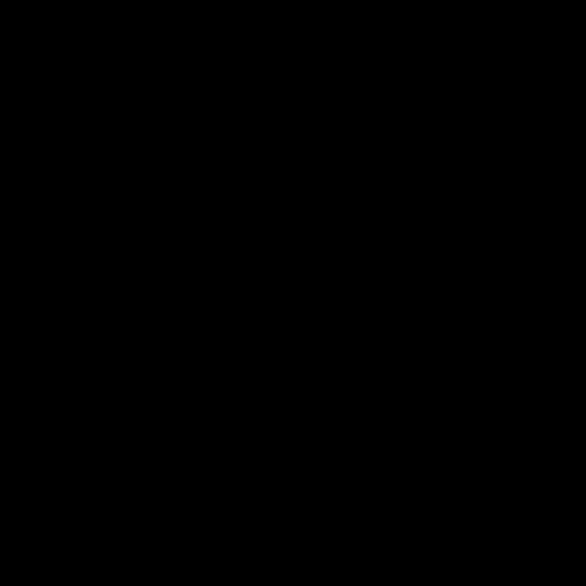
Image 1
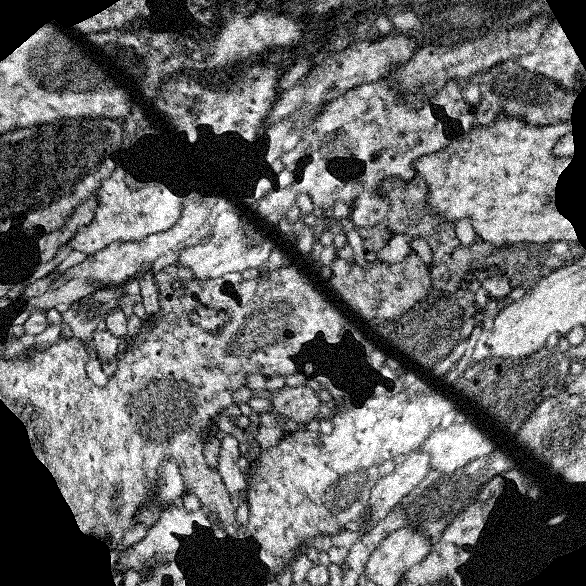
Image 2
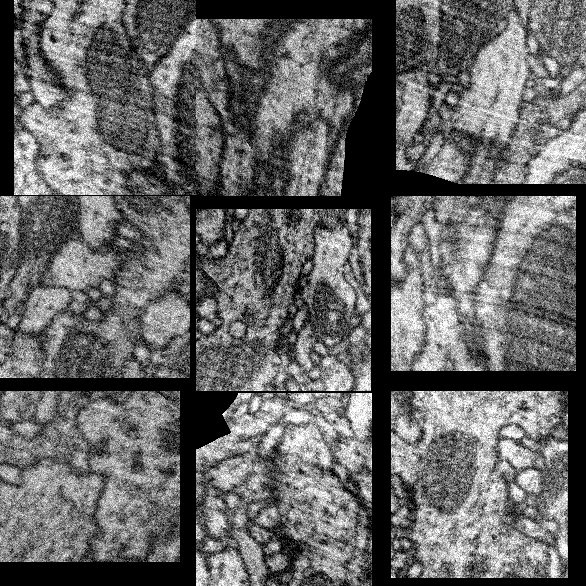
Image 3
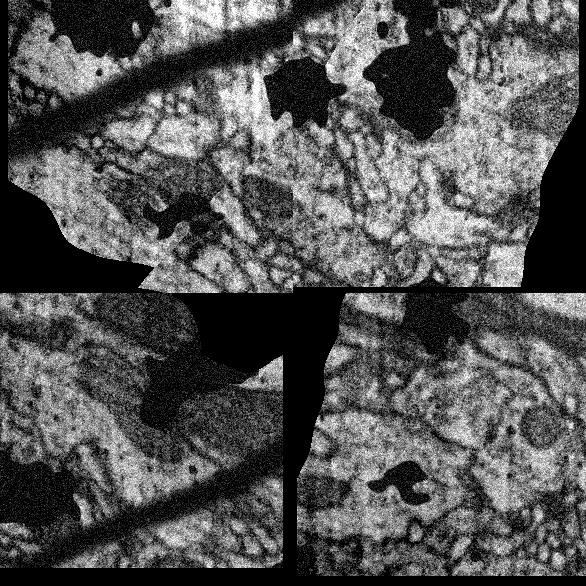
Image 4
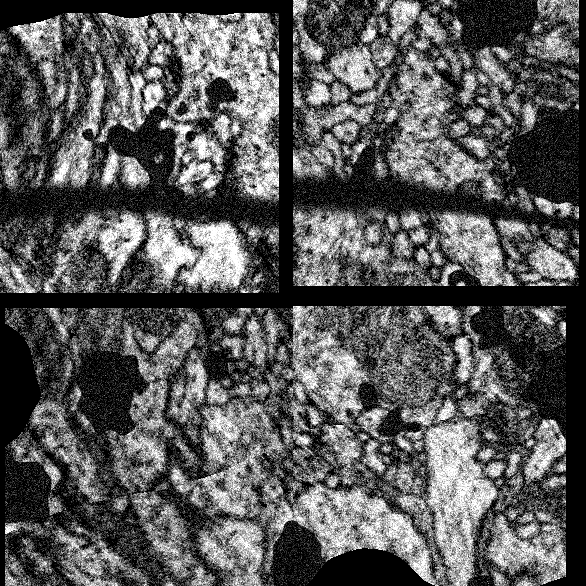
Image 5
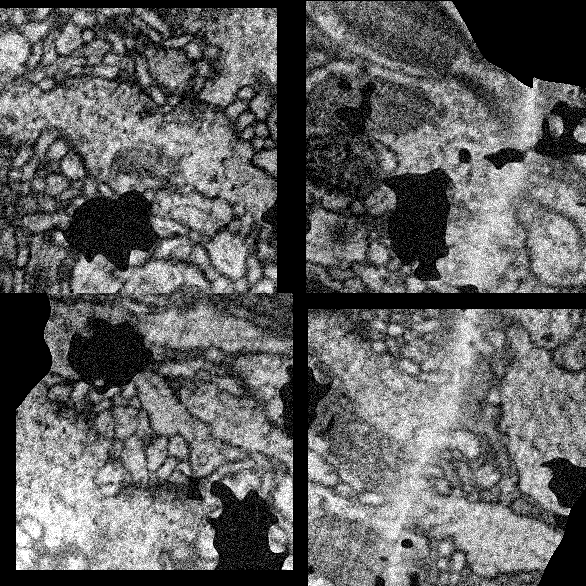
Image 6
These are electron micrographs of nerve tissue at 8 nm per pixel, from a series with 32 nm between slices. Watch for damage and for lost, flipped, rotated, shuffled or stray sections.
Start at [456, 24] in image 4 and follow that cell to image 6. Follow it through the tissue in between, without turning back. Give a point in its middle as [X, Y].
[157, 453]

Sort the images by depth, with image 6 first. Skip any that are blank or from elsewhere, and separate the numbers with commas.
6, 5, 2, 3, 4

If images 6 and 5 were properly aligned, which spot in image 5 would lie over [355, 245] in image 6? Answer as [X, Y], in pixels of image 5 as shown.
[229, 321]

